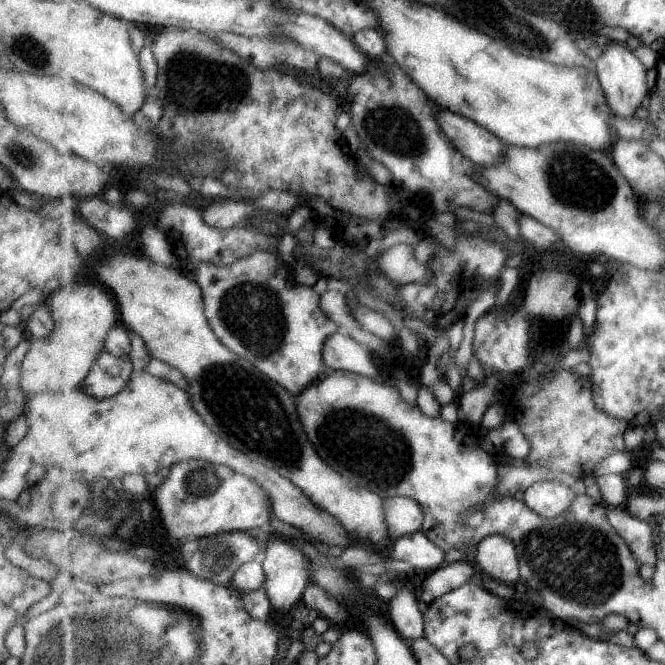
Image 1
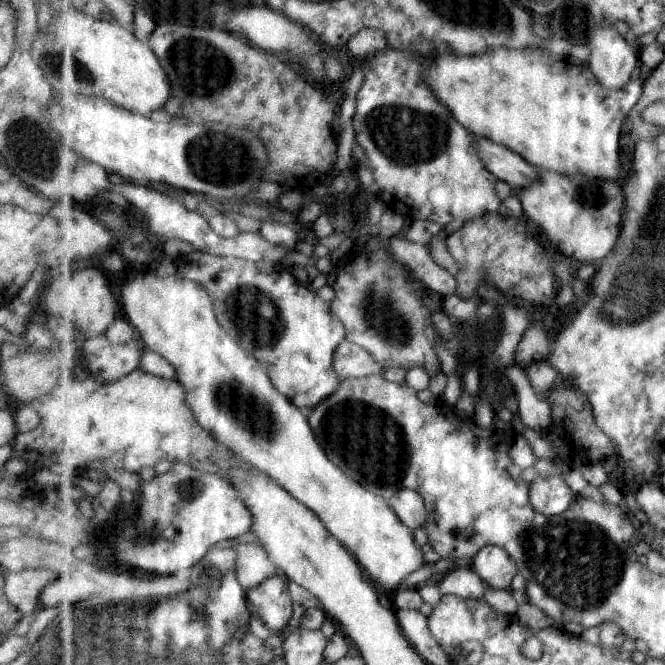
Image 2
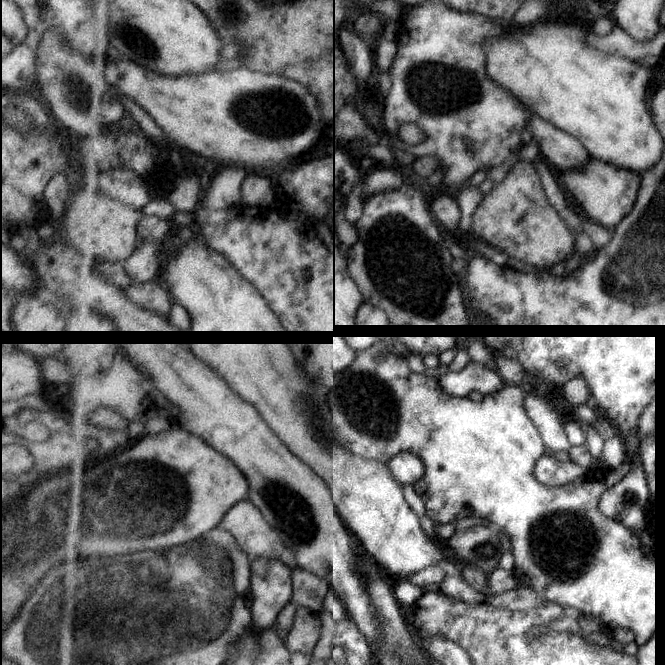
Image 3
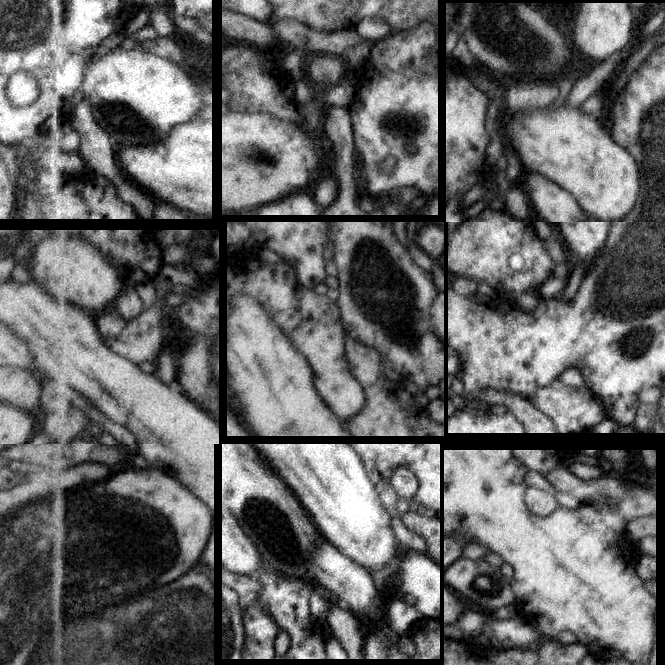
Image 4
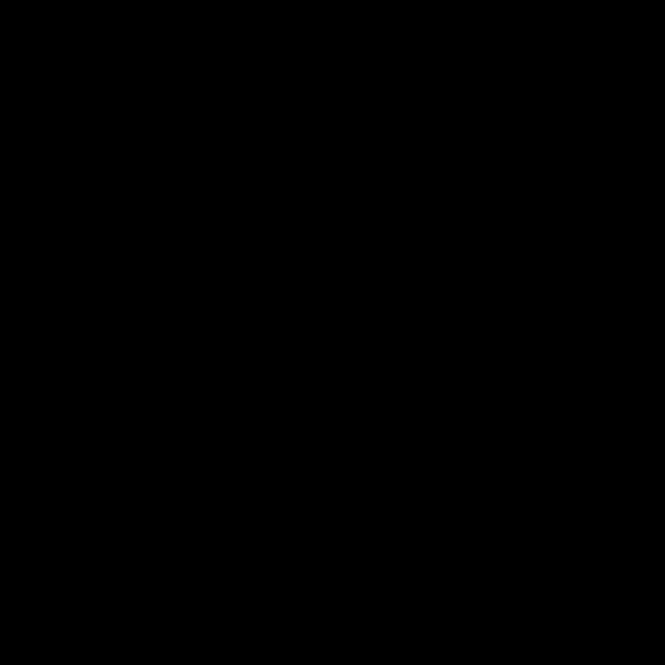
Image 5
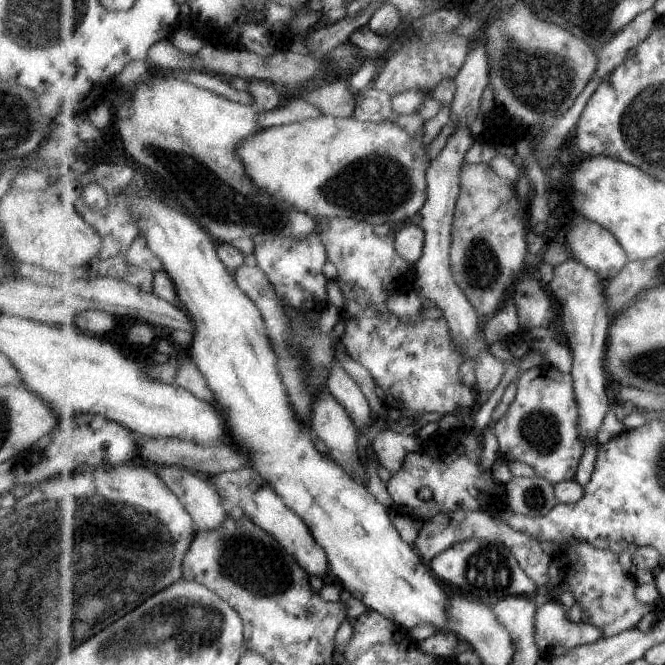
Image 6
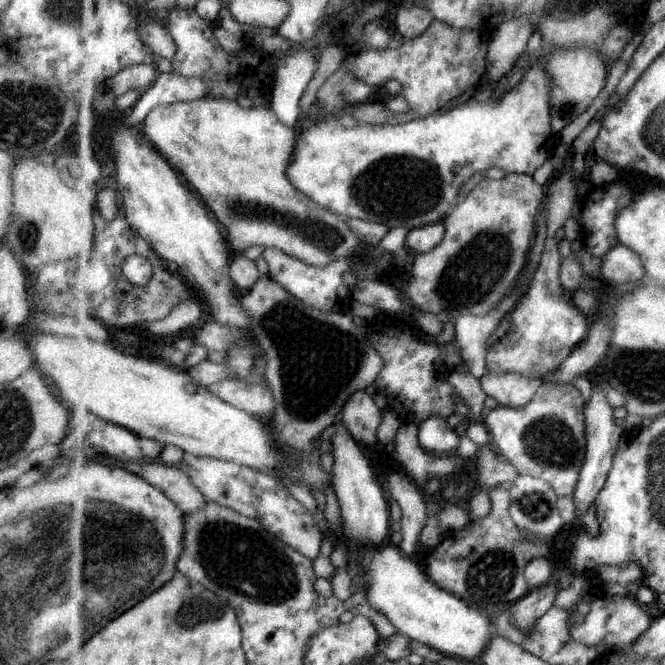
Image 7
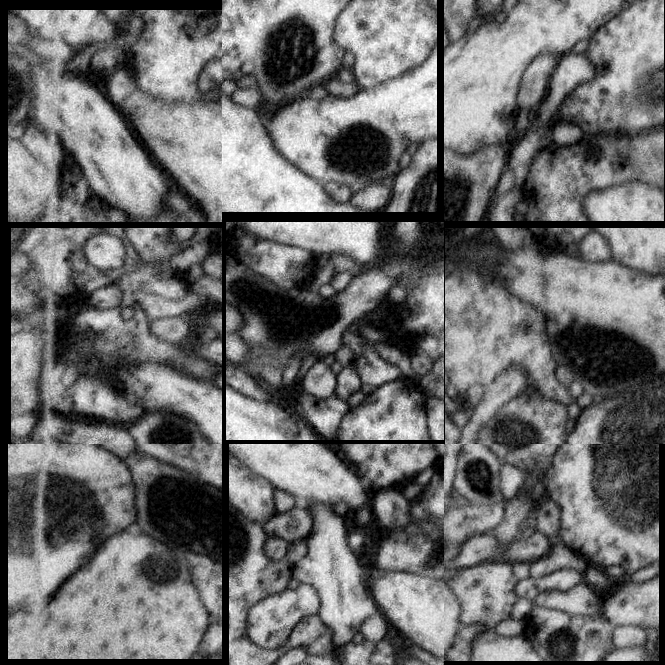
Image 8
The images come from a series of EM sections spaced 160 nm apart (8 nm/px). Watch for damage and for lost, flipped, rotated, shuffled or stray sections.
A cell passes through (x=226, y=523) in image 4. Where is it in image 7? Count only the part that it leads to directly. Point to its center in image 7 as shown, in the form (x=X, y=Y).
(x=173, y=481)

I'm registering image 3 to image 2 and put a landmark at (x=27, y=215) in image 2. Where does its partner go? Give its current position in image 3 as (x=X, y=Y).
(x=53, y=157)

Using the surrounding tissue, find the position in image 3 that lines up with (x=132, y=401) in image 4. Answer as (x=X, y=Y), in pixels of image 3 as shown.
(x=151, y=353)

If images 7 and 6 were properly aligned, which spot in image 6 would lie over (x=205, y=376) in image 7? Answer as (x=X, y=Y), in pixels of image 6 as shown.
(x=191, y=376)

